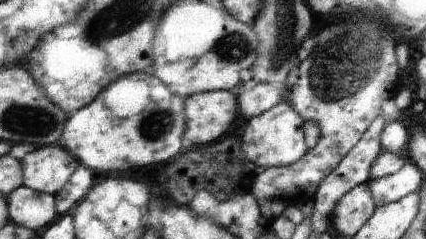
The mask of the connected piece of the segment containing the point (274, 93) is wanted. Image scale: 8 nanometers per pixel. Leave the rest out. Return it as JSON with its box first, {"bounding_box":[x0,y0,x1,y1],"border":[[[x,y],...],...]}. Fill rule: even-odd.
{"bounding_box":[236,82,283,119],"border":[[[265,82],[255,84],[250,90],[240,88],[236,97],[239,113],[248,119],[263,114],[283,100],[280,87]]]}

